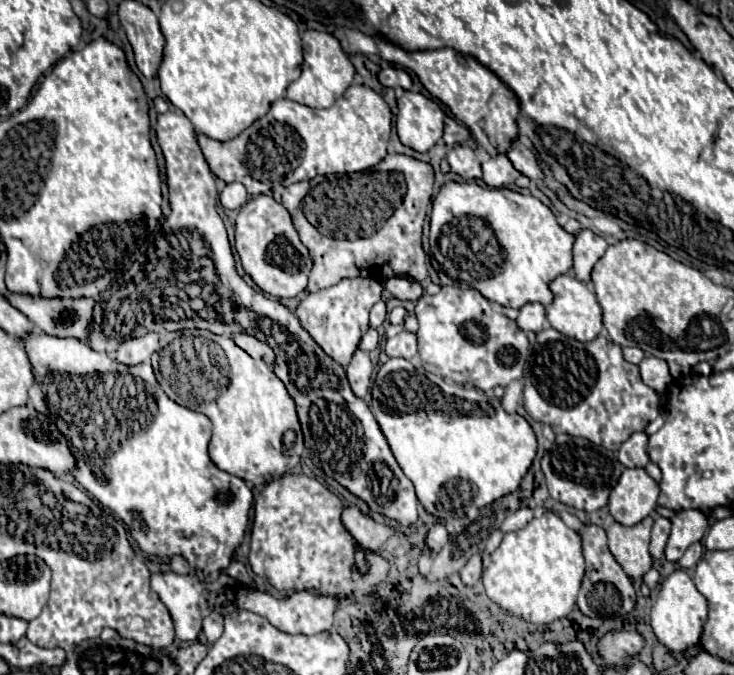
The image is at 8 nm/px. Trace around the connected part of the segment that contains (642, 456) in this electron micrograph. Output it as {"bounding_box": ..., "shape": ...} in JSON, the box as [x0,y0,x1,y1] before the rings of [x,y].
{"bounding_box":[617,431,649,469],"shape":[[[639,431],[635,435],[631,435],[631,439],[627,439],[627,443],[623,443],[623,447],[617,453],[617,459],[629,467],[629,469],[645,469],[649,463],[649,453],[647,453],[647,443],[649,437],[645,431]]]}

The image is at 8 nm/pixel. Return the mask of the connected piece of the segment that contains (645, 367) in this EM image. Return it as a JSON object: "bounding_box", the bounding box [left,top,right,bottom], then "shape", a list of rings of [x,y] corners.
{"bounding_box":[639,357,673,393],"shape":[[[645,357],[641,363],[639,363],[639,369],[641,369],[641,377],[643,381],[655,389],[657,393],[663,393],[667,389],[667,385],[673,381],[671,373],[669,373],[669,367],[663,359],[657,359],[657,357]]]}

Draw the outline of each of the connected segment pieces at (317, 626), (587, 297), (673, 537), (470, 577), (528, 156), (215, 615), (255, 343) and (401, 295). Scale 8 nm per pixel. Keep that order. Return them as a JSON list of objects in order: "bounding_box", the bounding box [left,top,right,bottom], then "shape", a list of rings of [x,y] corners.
[{"bounding_box":[237,589,337,635],"shape":[[[241,589],[237,595],[237,603],[241,609],[253,611],[263,615],[271,625],[275,625],[283,633],[291,635],[317,635],[321,631],[329,631],[333,625],[333,611],[337,607],[337,599],[315,595],[313,591],[301,591],[293,593],[287,599],[275,599],[268,593],[257,591],[257,589]]]},{"bounding_box":[547,275,603,341],"shape":[[[559,275],[551,281],[551,291],[555,295],[551,307],[547,309],[547,319],[551,327],[577,341],[593,341],[603,331],[603,311],[589,285],[579,283],[571,275]]]},{"bounding_box":[665,509,709,561],"shape":[[[687,509],[687,511],[679,511],[671,519],[671,523],[673,527],[665,547],[665,557],[667,561],[679,561],[691,543],[703,539],[709,527],[709,519],[697,509]]]},{"bounding_box":[461,553,483,585],"shape":[[[475,553],[469,563],[463,567],[461,571],[461,579],[465,585],[475,585],[479,579],[481,579],[481,571],[483,571],[483,565],[481,565],[481,553]]]},{"bounding_box":[507,139,543,179],"shape":[[[513,139],[513,141],[511,141],[511,147],[509,147],[509,151],[507,151],[507,157],[509,157],[509,161],[513,163],[513,167],[515,167],[517,171],[521,171],[523,175],[527,175],[529,179],[537,179],[537,177],[543,179],[543,171],[539,169],[533,153],[531,153],[519,139]]]},{"bounding_box":[203,611,223,643],"shape":[[[213,611],[203,619],[203,633],[209,643],[215,643],[219,639],[223,633],[223,615],[219,611]]]},{"bounding_box":[231,333,275,365],"shape":[[[235,333],[235,335],[231,335],[231,339],[233,339],[245,353],[249,353],[251,357],[263,359],[267,365],[273,365],[275,353],[273,353],[273,349],[271,349],[267,343],[255,339],[255,337],[247,335],[247,333]]]},{"bounding_box":[383,277,423,301],"shape":[[[395,277],[395,279],[387,279],[383,283],[383,287],[393,293],[397,299],[411,299],[417,301],[423,295],[423,289],[417,281],[407,279],[407,277]]]}]

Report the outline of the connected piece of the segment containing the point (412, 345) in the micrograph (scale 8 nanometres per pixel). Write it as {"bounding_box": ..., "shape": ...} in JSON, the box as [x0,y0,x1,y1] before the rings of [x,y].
{"bounding_box":[385,331,417,359],"shape":[[[403,331],[403,333],[395,335],[393,339],[387,339],[385,353],[389,357],[403,357],[403,359],[415,357],[417,355],[417,335]]]}

